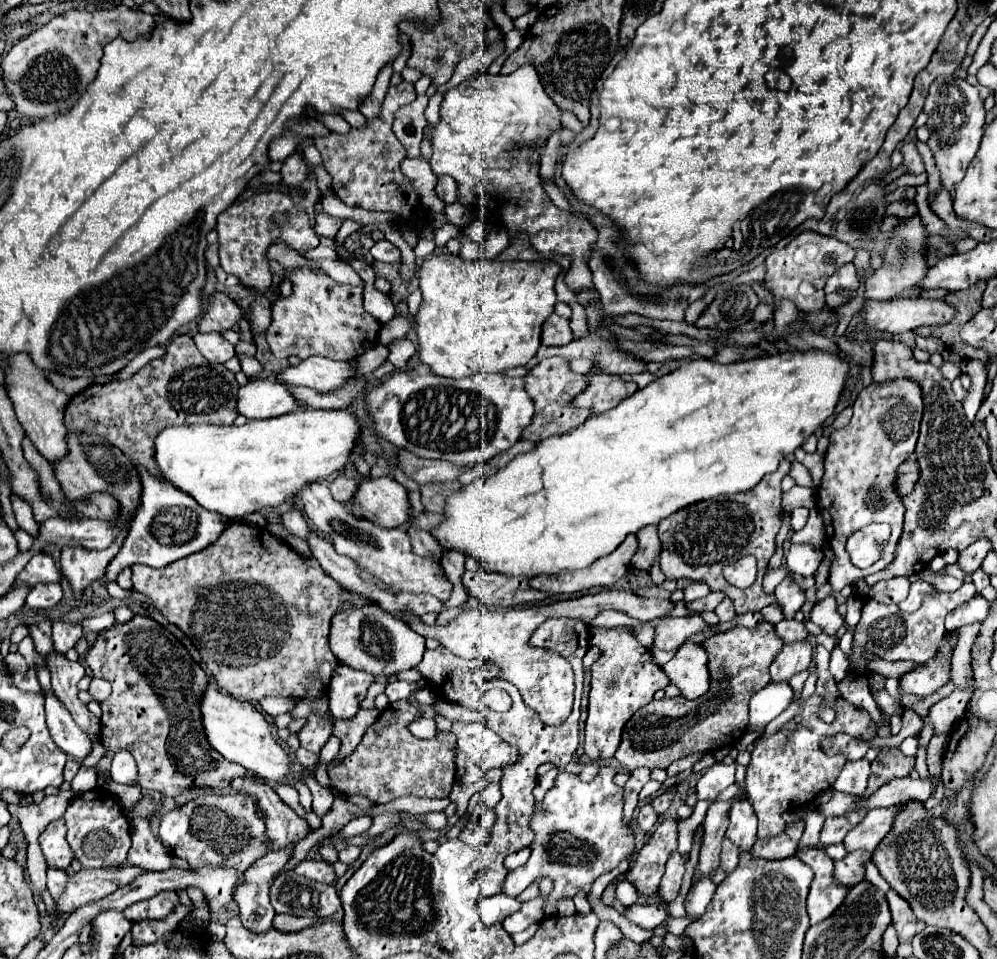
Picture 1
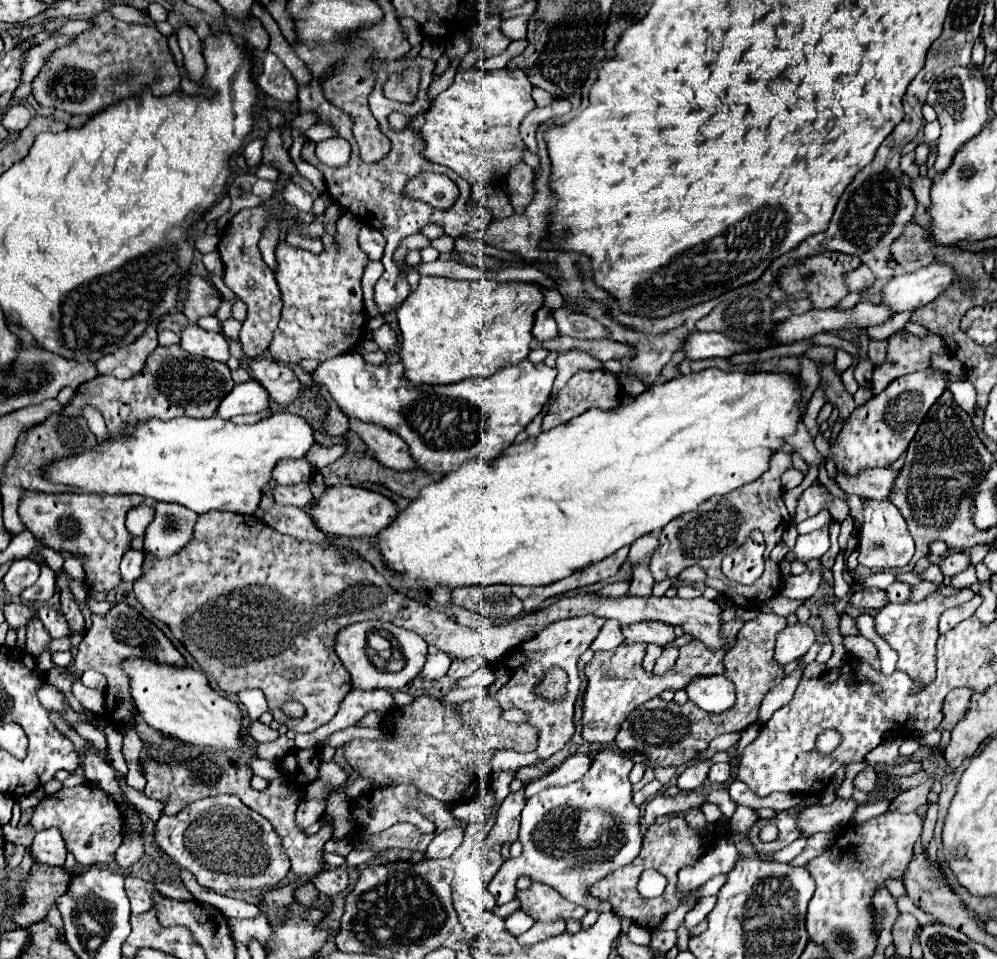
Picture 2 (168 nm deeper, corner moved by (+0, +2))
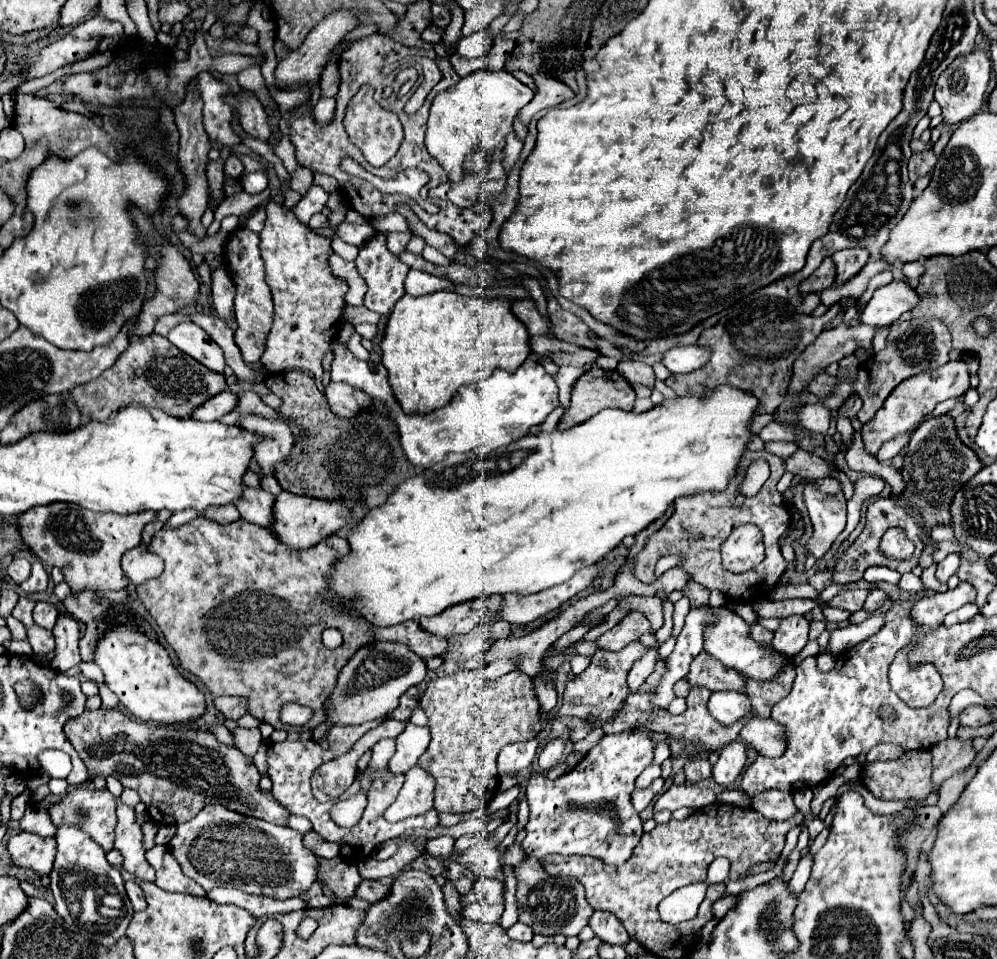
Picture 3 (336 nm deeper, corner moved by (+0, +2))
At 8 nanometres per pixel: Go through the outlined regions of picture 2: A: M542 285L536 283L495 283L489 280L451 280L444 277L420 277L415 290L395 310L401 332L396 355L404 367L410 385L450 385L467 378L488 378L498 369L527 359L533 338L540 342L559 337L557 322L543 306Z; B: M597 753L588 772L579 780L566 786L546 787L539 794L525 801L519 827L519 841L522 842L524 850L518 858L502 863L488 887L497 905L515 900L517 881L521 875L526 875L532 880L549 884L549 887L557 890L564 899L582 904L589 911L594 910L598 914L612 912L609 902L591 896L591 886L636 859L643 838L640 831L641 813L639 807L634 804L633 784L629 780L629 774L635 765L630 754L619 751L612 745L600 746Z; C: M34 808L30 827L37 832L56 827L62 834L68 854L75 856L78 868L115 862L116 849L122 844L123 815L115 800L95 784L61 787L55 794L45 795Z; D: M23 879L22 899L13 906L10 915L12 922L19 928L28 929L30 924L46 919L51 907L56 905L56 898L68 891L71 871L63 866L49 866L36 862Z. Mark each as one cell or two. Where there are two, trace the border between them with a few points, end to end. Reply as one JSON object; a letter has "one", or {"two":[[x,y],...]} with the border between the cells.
{"A":{"two":[[542,304],[532,317],[531,335],[533,337]]},"B":"one","C":"one","D":"one"}

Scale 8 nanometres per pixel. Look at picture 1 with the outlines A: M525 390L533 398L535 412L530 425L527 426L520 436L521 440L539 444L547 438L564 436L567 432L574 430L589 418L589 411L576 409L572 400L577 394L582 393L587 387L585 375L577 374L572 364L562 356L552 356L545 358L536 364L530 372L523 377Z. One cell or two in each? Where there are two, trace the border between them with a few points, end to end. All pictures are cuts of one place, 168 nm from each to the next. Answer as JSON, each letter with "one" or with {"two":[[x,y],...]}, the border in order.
{"A":"one"}

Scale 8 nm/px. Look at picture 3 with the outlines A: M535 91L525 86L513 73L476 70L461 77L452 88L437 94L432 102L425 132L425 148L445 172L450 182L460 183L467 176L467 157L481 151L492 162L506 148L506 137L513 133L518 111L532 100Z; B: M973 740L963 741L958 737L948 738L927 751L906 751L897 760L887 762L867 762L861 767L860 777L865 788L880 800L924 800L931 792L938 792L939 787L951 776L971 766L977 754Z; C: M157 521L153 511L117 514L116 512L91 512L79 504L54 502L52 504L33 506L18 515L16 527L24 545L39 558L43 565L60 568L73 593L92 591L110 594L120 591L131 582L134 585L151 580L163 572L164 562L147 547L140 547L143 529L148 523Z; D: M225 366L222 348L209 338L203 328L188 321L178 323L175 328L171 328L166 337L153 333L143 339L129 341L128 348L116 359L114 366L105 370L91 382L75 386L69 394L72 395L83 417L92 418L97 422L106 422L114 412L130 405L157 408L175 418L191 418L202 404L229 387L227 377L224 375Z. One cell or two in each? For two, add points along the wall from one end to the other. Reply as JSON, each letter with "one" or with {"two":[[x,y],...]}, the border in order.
{"A":"one","B":{"two":[[927,750],[931,756],[930,780],[938,787]]},"C":{"two":[[138,546],[128,549],[120,558],[120,567],[130,581]]},"D":{"two":[[164,337],[207,367],[223,373]]}}

